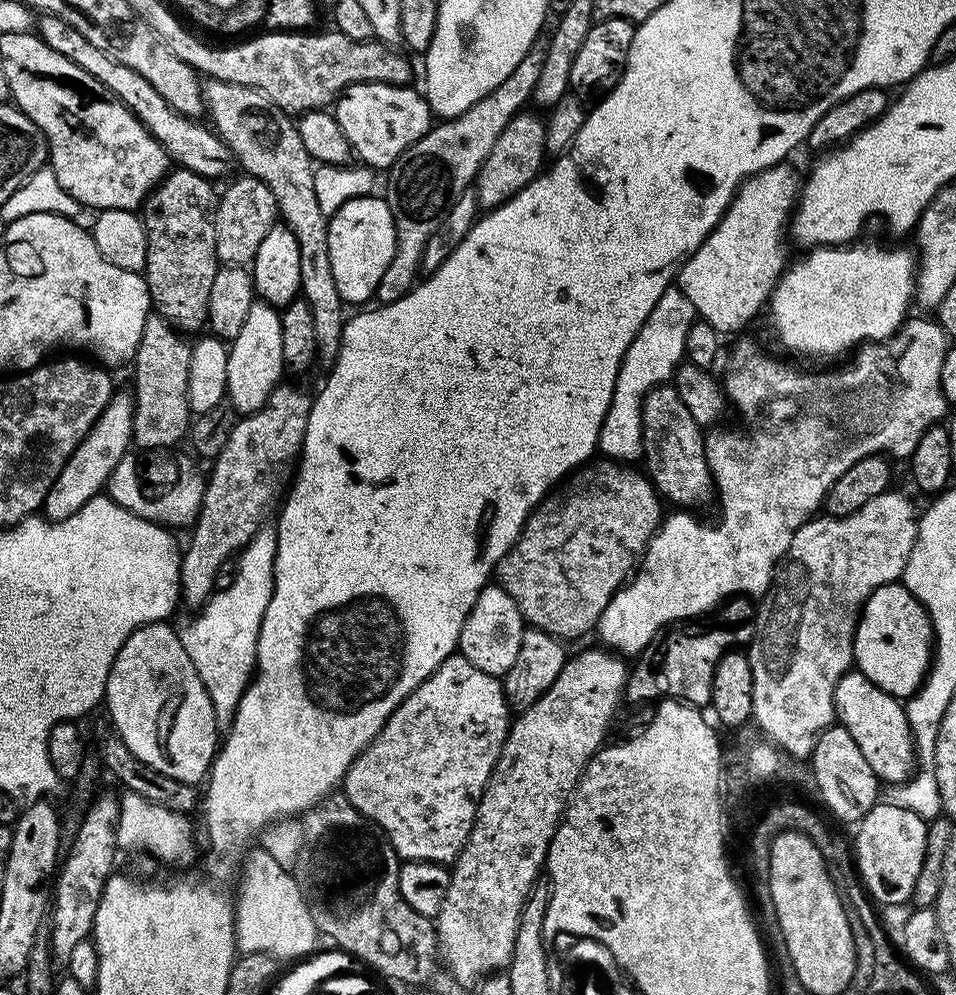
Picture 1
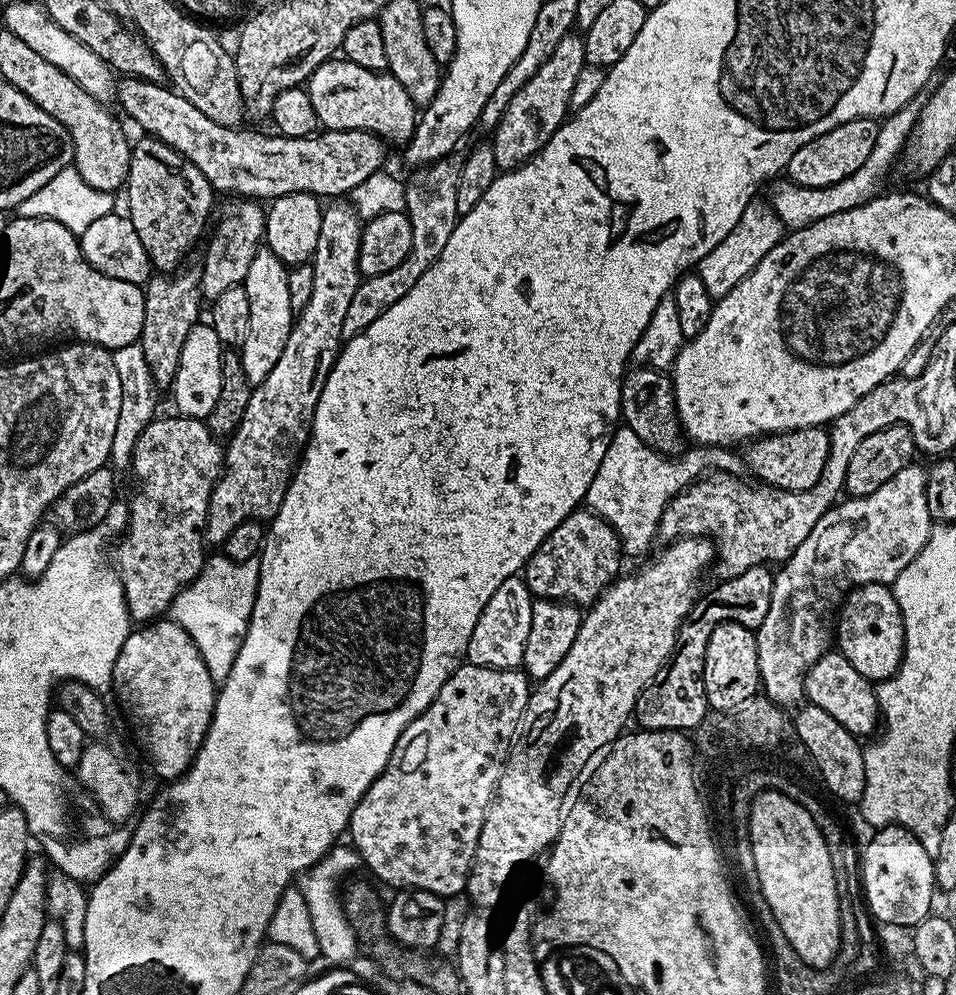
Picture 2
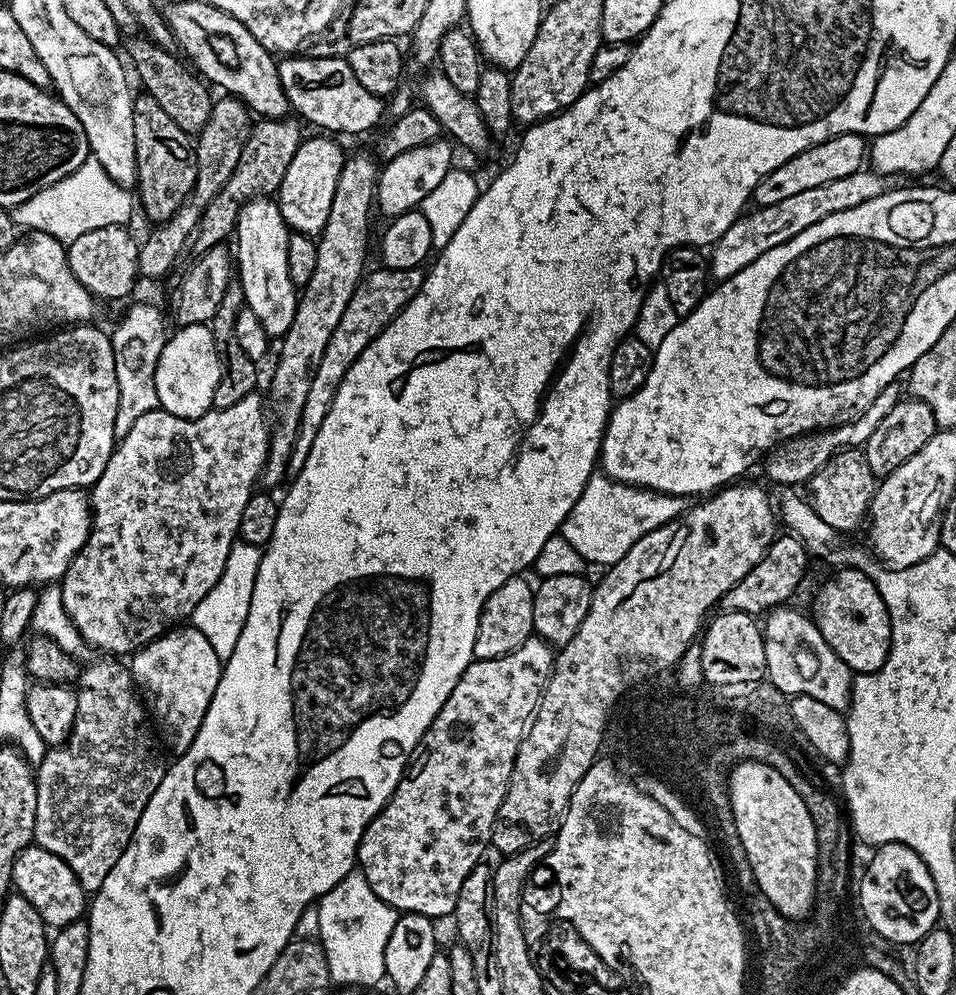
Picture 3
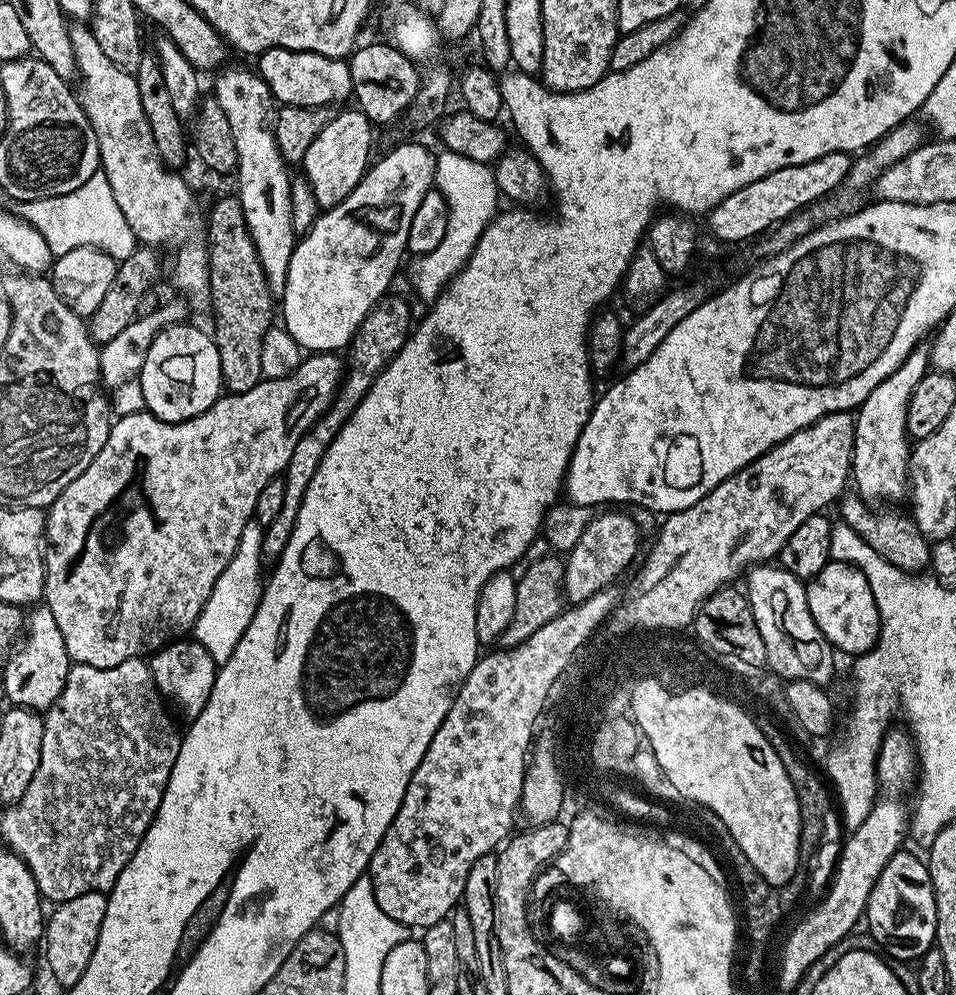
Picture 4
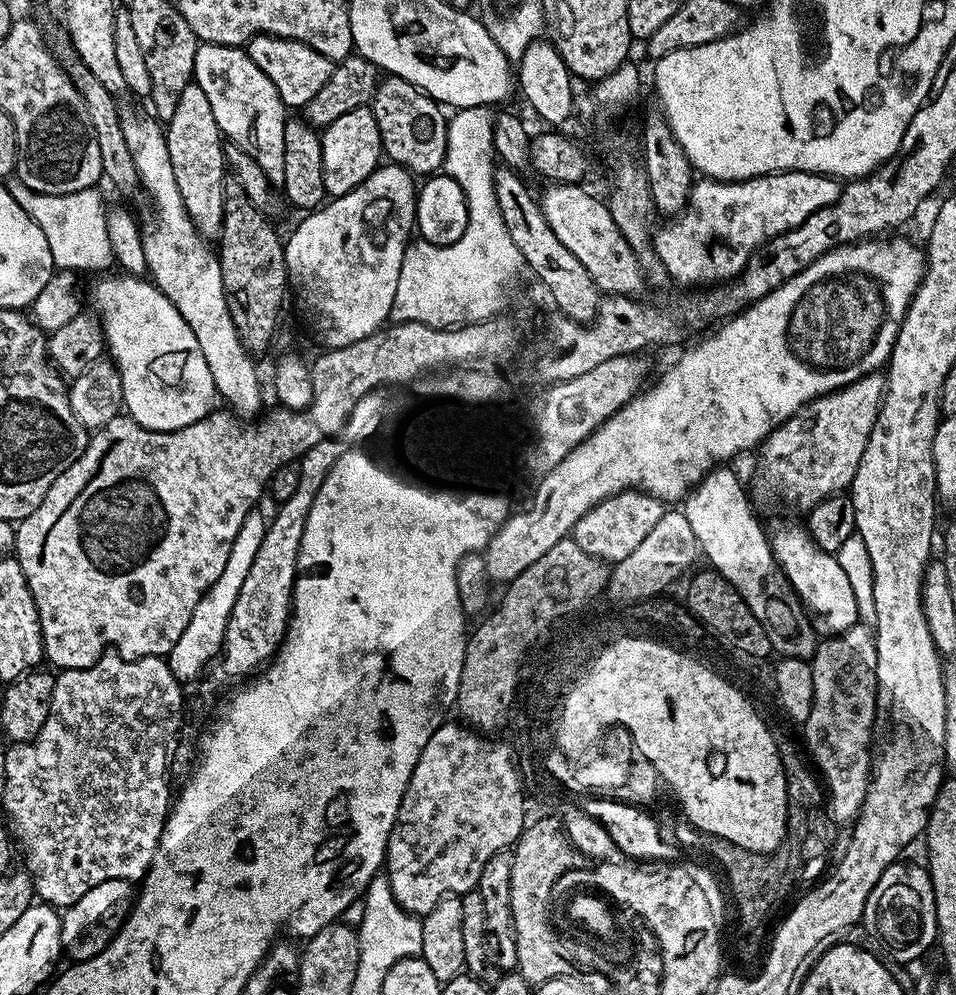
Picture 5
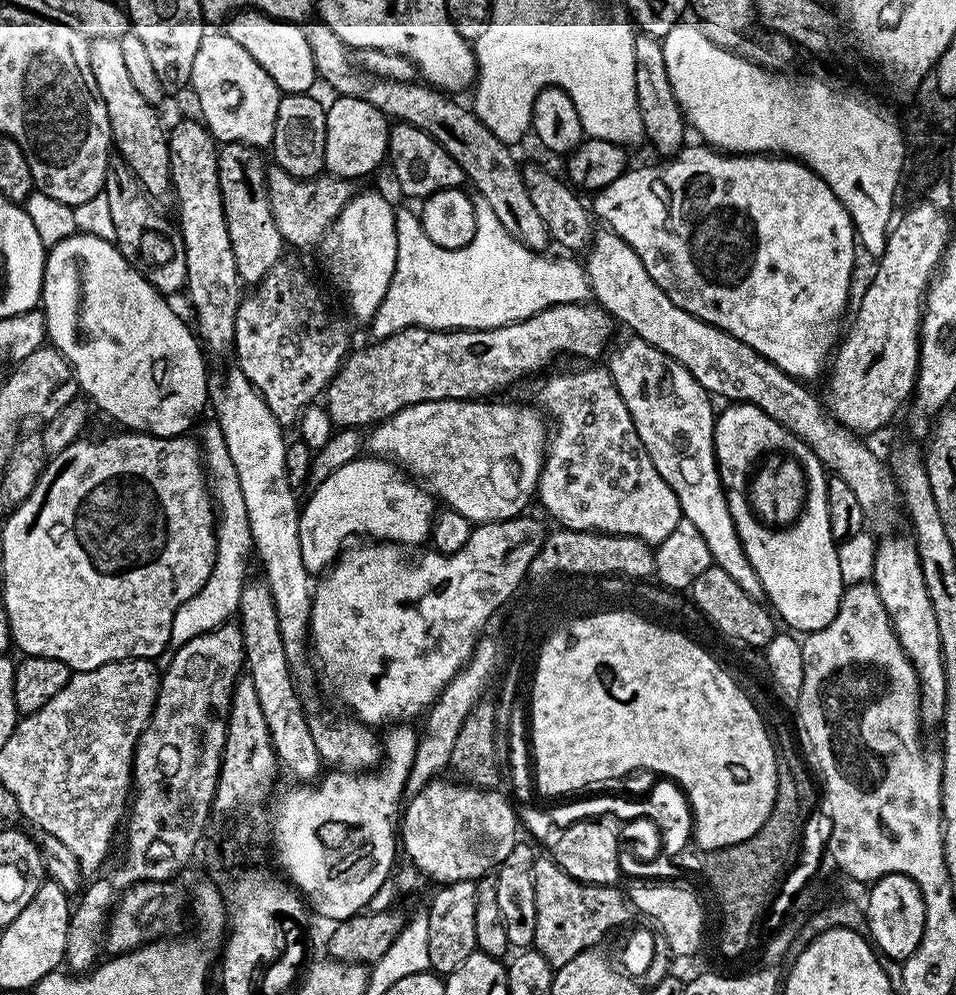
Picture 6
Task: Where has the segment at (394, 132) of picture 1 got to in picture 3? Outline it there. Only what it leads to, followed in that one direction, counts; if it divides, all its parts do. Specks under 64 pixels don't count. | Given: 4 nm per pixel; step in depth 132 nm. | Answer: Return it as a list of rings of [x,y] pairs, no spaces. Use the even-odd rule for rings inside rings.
[[[304,54],[281,59],[279,65],[282,86],[286,90],[291,111],[297,112],[295,115],[301,121],[309,120],[320,127],[317,129],[336,134],[332,132],[368,132],[383,118],[384,112],[386,116],[385,101],[366,90],[366,86],[354,78],[354,70],[350,70],[347,59],[300,55]]]

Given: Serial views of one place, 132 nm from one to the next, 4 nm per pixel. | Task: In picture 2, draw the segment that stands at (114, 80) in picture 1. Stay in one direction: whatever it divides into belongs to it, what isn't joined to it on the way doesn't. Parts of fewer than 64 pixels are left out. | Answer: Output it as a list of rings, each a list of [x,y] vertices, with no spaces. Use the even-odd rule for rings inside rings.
[[[130,76],[121,79],[114,88],[115,103],[120,103],[120,108],[137,124],[141,129],[141,133],[158,138],[162,142],[166,142],[166,146],[170,146],[174,150],[178,150],[178,154],[182,154],[190,162],[194,162],[194,166],[198,166],[198,170],[202,170],[202,174],[206,174],[206,178],[212,183],[213,189],[217,193],[233,192],[236,198],[251,198],[256,202],[271,202],[285,196],[286,194],[294,194],[295,192],[308,192],[311,196],[317,198],[325,198],[324,196],[332,196],[328,198],[344,198],[351,194],[356,186],[360,186],[365,182],[370,175],[381,171],[385,167],[384,164],[384,148],[386,148],[385,141],[381,140],[379,136],[375,136],[372,132],[366,130],[334,130],[329,128],[327,130],[317,131],[311,136],[303,136],[302,138],[290,138],[289,136],[282,136],[279,134],[271,134],[267,136],[264,132],[240,132],[239,127],[231,128],[230,126],[222,126],[218,122],[214,122],[214,118],[206,118],[206,114],[202,114],[202,110],[198,110],[198,106],[194,106],[194,102],[186,102],[186,98],[182,98],[180,93],[173,90],[171,87],[164,84],[155,84],[149,80],[140,80],[136,76]]]

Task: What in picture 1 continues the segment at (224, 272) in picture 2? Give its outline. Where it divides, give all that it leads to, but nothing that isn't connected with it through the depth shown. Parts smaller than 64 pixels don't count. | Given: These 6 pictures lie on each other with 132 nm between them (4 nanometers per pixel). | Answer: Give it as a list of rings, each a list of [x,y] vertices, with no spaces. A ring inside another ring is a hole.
[[[240,174],[225,192],[219,193],[214,218],[217,261],[224,266],[248,266],[258,254],[262,238],[266,238],[266,234],[270,234],[270,230],[278,223],[276,199],[259,178]]]

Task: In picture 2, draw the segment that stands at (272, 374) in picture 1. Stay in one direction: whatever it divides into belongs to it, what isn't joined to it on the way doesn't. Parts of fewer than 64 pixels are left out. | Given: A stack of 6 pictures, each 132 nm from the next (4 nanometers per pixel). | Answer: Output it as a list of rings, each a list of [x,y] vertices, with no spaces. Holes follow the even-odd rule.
[[[267,246],[254,254],[254,262],[250,262],[250,270],[246,270],[243,288],[250,302],[250,322],[246,340],[238,347],[238,351],[242,370],[246,370],[246,378],[253,386],[263,382],[266,374],[274,370],[282,350],[286,350],[286,338],[290,338],[294,313],[287,286],[288,271]]]

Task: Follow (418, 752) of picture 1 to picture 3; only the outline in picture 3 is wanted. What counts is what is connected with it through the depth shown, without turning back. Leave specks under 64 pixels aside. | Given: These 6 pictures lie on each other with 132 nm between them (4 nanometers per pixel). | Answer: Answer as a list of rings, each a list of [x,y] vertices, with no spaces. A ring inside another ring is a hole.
[[[533,638],[522,642],[518,650],[514,650],[510,655],[502,658],[490,658],[489,660],[473,659],[468,665],[468,669],[460,676],[460,680],[454,686],[450,698],[438,710],[432,725],[428,727],[422,741],[422,751],[419,753],[420,765],[416,768],[416,773],[405,775],[400,784],[394,790],[394,794],[389,798],[388,804],[383,810],[372,819],[370,826],[360,839],[360,847],[356,849],[356,858],[358,861],[358,871],[370,882],[370,890],[382,898],[391,908],[396,909],[397,913],[413,912],[423,916],[439,918],[439,916],[451,917],[456,911],[458,902],[458,890],[462,890],[462,882],[466,882],[466,874],[474,870],[476,864],[485,859],[484,851],[489,851],[492,842],[492,830],[498,823],[500,807],[506,798],[506,790],[510,782],[510,774],[514,770],[516,755],[520,749],[520,743],[524,741],[524,733],[536,711],[540,707],[540,698],[544,695],[544,688],[548,684],[548,679],[552,677],[552,665],[554,663],[554,649],[551,644],[544,640]]]

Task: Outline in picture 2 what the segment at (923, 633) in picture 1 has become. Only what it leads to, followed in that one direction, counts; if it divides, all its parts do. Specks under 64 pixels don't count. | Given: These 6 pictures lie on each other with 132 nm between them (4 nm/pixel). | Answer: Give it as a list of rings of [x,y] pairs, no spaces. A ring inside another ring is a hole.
[[[862,584],[853,588],[840,606],[834,640],[850,666],[854,666],[854,670],[867,680],[879,682],[895,676],[904,657],[904,623],[891,587],[886,584]]]

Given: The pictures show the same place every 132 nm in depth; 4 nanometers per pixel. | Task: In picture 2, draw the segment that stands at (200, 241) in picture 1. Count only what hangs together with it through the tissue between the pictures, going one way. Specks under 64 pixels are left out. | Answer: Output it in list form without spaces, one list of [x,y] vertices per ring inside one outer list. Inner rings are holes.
[[[147,134],[139,138],[140,141],[132,144],[128,167],[126,214],[134,222],[142,246],[146,246],[153,269],[160,274],[171,274],[187,261],[184,259],[191,254],[192,247],[205,239],[204,227],[212,212],[214,189],[206,174],[202,174],[194,162],[178,154],[178,150]]]

